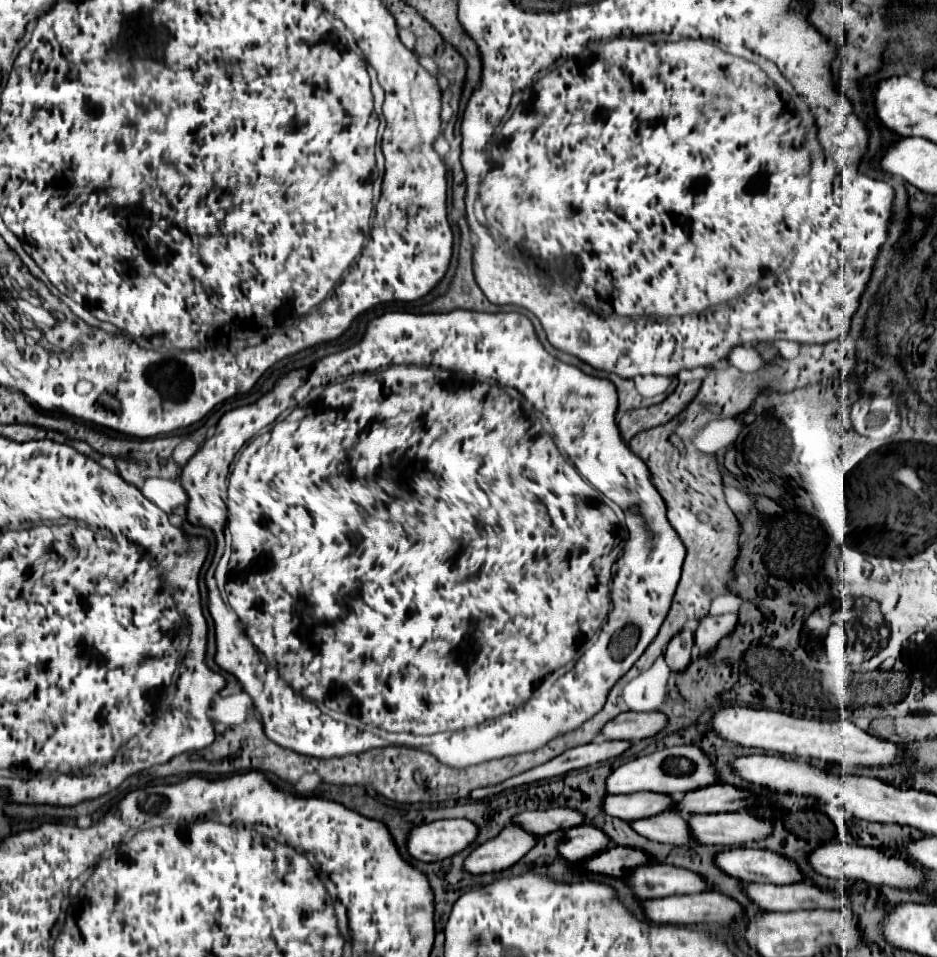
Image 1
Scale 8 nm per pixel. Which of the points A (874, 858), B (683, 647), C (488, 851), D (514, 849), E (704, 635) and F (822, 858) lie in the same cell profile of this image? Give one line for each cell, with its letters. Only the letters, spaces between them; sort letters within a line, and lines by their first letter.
A F
B
C D
E

